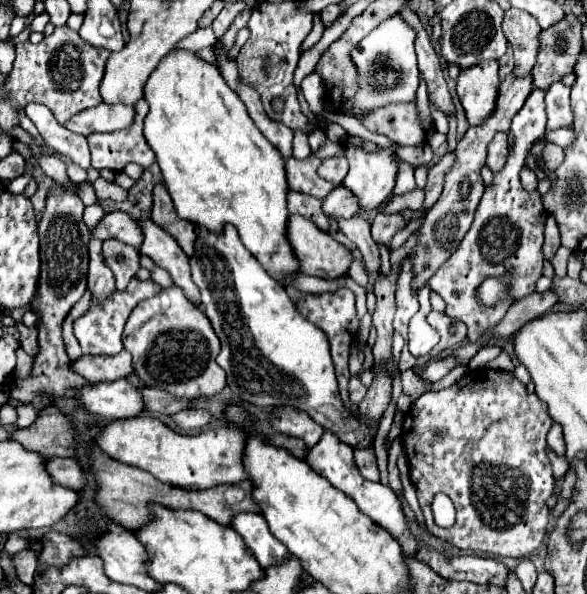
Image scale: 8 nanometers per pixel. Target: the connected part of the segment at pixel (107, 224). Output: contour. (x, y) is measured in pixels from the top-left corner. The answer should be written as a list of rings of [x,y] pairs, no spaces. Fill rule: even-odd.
[[[114,211],[108,213],[96,229],[92,229],[92,237],[98,239],[118,239],[122,243],[132,245],[136,251],[140,251],[140,241],[144,237],[144,233],[140,233],[140,223],[136,219],[132,219],[128,213],[122,211]]]

